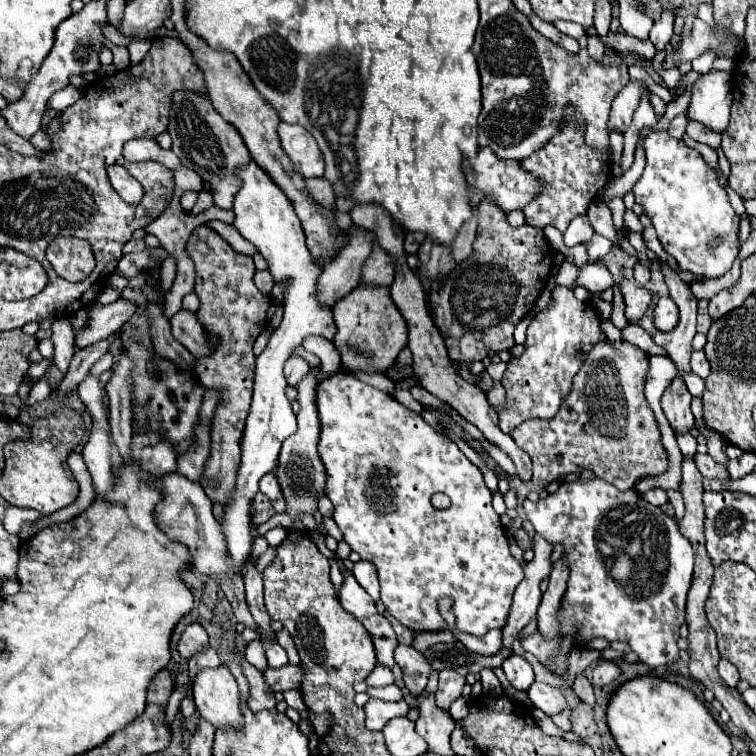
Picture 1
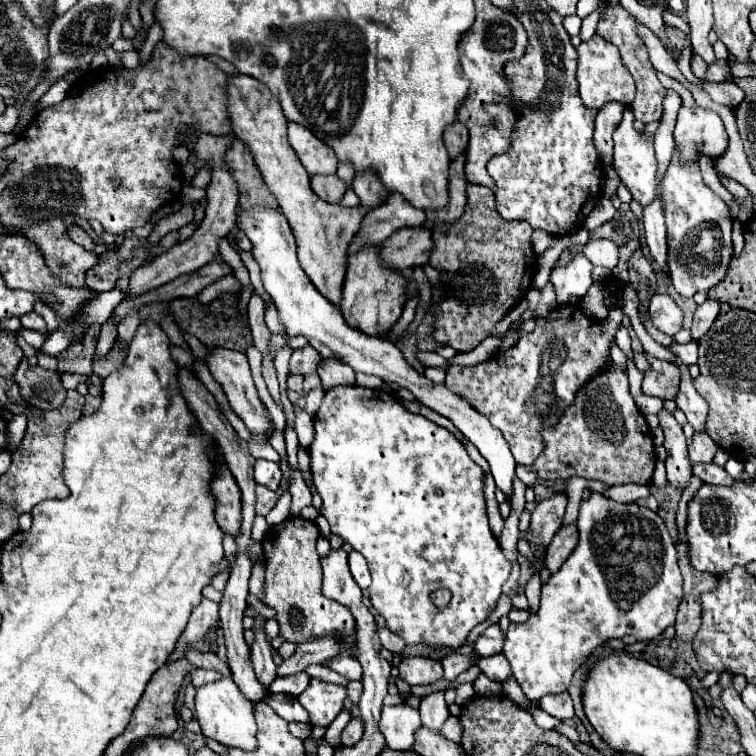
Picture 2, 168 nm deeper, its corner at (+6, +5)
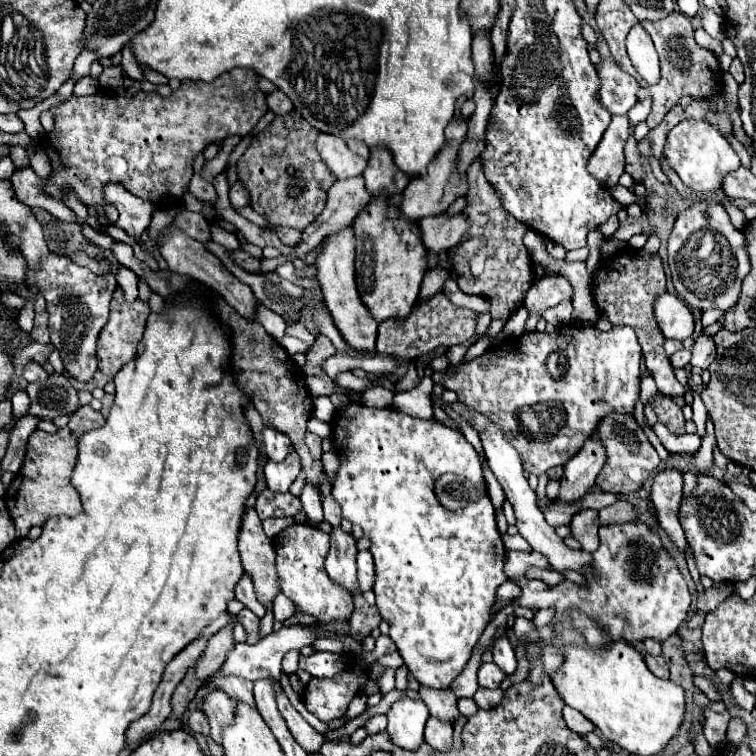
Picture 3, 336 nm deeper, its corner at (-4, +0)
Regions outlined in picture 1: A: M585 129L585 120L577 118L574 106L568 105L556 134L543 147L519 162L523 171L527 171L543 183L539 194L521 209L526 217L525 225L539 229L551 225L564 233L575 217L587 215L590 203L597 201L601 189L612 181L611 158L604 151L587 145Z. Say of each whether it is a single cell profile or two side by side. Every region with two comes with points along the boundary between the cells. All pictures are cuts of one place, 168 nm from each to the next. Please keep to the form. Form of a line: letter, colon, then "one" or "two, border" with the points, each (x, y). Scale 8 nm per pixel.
A: one

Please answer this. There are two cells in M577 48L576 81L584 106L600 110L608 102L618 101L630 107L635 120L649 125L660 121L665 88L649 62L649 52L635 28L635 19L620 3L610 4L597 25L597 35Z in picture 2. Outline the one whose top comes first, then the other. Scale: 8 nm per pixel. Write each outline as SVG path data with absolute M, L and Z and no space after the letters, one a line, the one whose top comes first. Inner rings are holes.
M620 3L610 4L606 9L606 14L601 17L597 25L597 35L607 40L608 43L615 44L621 55L624 66L635 80L635 98L629 107L634 113L635 120L649 125L654 121L660 121L663 112L663 97L665 88L656 77L656 69L649 62L649 52L644 45L639 33L635 28L635 19L625 10Z
M600 35L592 36L588 42L581 43L577 48L576 81L582 104L600 110L606 103L618 101L623 106L629 107L635 98L635 80L624 66L617 46L608 43Z

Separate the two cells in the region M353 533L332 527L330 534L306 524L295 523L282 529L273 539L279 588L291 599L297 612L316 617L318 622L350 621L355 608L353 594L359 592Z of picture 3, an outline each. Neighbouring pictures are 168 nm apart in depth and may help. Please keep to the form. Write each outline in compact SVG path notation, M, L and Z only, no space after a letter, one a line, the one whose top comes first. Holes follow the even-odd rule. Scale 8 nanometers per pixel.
M304 522L282 529L273 539L279 588L295 603L297 612L312 615L318 622L350 621L355 608L353 594L331 580L325 569L329 545L328 533Z
M332 527L329 534L329 550L325 558L325 569L331 580L350 591L359 592L356 554L357 542L353 533L346 533L342 527Z

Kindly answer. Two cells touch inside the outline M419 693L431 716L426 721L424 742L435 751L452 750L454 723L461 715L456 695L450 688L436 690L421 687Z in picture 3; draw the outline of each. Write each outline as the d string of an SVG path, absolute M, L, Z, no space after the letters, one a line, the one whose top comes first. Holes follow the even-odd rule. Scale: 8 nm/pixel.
M421 687L419 690L421 701L424 701L431 717L437 717L440 721L449 722L454 728L456 719L460 717L457 706L457 698L452 689L429 689Z
M430 717L426 721L424 742L439 752L452 750L453 728L449 722L440 721L437 717Z

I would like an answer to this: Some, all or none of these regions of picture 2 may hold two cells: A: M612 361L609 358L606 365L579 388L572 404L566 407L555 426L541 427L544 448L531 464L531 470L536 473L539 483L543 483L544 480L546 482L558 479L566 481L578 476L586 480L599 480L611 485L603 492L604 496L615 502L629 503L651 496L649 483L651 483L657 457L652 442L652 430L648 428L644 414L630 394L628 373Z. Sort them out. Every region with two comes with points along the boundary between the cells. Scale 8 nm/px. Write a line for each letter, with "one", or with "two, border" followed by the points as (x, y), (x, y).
A: two, border (611, 485), (628, 482), (645, 483), (648, 485)

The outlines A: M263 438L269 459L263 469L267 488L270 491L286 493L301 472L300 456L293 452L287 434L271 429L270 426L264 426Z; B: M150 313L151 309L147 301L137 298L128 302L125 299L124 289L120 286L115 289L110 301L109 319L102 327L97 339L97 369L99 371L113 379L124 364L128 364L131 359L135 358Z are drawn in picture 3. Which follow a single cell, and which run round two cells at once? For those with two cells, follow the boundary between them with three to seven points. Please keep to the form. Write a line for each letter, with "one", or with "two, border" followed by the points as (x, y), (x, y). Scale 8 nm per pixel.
A: two, border (292, 452), (281, 461), (269, 460)
B: one

